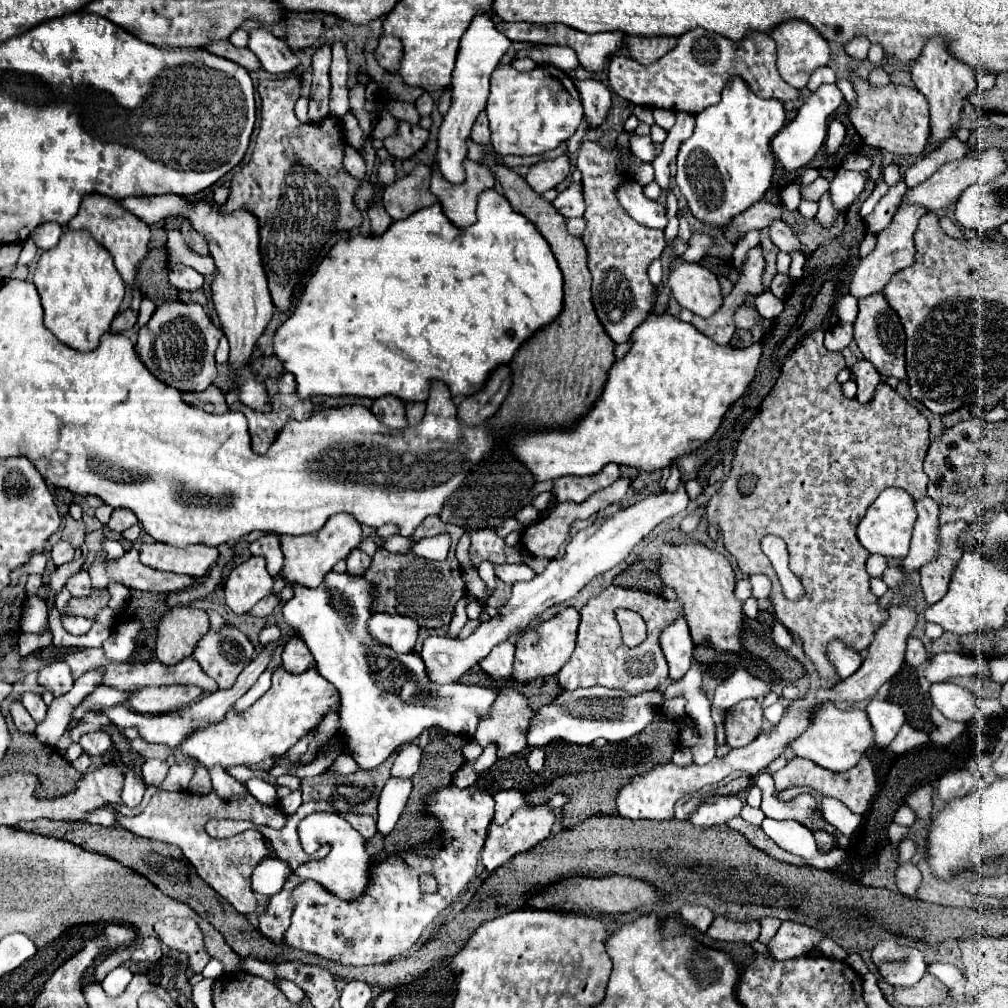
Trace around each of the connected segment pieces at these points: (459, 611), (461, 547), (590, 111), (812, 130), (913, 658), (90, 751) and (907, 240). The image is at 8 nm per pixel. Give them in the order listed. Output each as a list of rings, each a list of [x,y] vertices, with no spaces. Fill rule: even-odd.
[[[466,594],[462,600],[460,600],[460,604],[456,606],[456,612],[454,612],[454,618],[452,618],[452,622],[450,622],[450,628],[448,628],[448,632],[446,632],[446,636],[448,638],[458,638],[458,634],[460,634],[460,630],[464,628],[464,624],[466,624],[466,612],[464,612],[464,608],[466,608],[466,604],[472,600],[474,596],[472,594]]]
[[[464,534],[464,536],[460,538],[458,546],[456,546],[456,558],[458,558],[458,562],[460,562],[462,566],[472,566],[472,568],[474,568],[472,560],[470,560],[470,556],[468,556],[468,544],[470,544],[470,538],[468,538],[468,534]]]
[[[594,78],[576,80],[576,88],[580,92],[580,100],[584,106],[584,114],[590,122],[590,126],[600,126],[608,114],[610,108],[610,90]]]
[[[822,84],[818,90],[810,92],[810,96],[800,106],[796,118],[786,128],[782,128],[778,136],[772,140],[772,152],[786,172],[796,172],[798,168],[806,166],[816,156],[816,152],[822,148],[824,138],[826,138],[826,118],[842,102],[844,102],[844,96],[836,84]]]
[[[908,638],[908,646],[906,646],[906,662],[910,666],[920,666],[928,660],[928,652],[924,648],[924,644],[918,638]]]
[[[96,730],[96,732],[88,732],[80,738],[80,746],[84,748],[84,752],[88,756],[102,756],[106,754],[110,748],[112,748],[112,742],[110,742],[110,736],[102,730]]]
[[[904,206],[896,212],[896,216],[892,218],[890,226],[886,230],[882,230],[878,234],[878,244],[876,248],[860,260],[860,264],[856,266],[854,270],[854,278],[852,278],[852,284],[850,284],[850,294],[856,298],[856,300],[862,300],[870,294],[876,294],[876,292],[882,292],[882,288],[888,284],[890,276],[902,268],[908,268],[914,264],[914,258],[916,258],[916,246],[914,246],[914,234],[916,234],[916,228],[918,228],[918,220],[926,214],[924,208],[918,208],[918,206]]]

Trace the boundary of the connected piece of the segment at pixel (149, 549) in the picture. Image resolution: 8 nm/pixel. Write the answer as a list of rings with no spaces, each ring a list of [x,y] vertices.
[[[164,542],[140,544],[140,562],[156,566],[158,570],[170,570],[188,576],[204,576],[216,562],[218,550],[204,544],[192,544],[188,548],[176,548]]]

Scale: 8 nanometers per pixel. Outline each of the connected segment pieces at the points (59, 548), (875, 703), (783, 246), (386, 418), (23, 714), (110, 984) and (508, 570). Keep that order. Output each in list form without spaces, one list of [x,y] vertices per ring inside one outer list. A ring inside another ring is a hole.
[[[60,540],[54,548],[52,548],[52,560],[54,560],[54,564],[56,566],[62,566],[62,564],[66,564],[66,562],[72,562],[74,560],[75,549],[72,548],[72,544],[70,542],[64,542],[64,540]]]
[[[870,700],[866,714],[874,730],[874,742],[879,748],[887,748],[896,736],[896,730],[906,722],[902,708],[886,700]]]
[[[772,220],[770,228],[770,240],[784,252],[792,252],[792,250],[802,250],[802,244],[796,240],[796,236],[792,234],[790,226],[782,220]]]
[[[396,396],[376,398],[374,404],[372,404],[372,412],[392,430],[402,430],[402,428],[408,426],[406,412],[404,412],[404,402]]]
[[[14,700],[10,704],[10,716],[12,716],[12,720],[20,732],[32,732],[36,728],[36,722],[30,718],[28,710],[18,700]]]
[[[118,966],[112,972],[108,972],[108,976],[102,980],[102,986],[108,996],[116,996],[124,992],[124,986],[128,986],[130,980],[132,980],[132,972],[126,966]]]
[[[500,564],[494,568],[496,576],[504,582],[514,582],[514,580],[532,580],[536,576],[536,572],[532,568],[528,568],[526,564]]]

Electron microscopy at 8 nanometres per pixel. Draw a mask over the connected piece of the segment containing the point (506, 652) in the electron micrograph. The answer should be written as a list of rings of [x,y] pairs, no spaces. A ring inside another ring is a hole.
[[[504,640],[498,646],[494,646],[486,658],[480,660],[480,668],[492,678],[500,680],[512,676],[512,662],[514,662],[514,644],[510,640]]]

